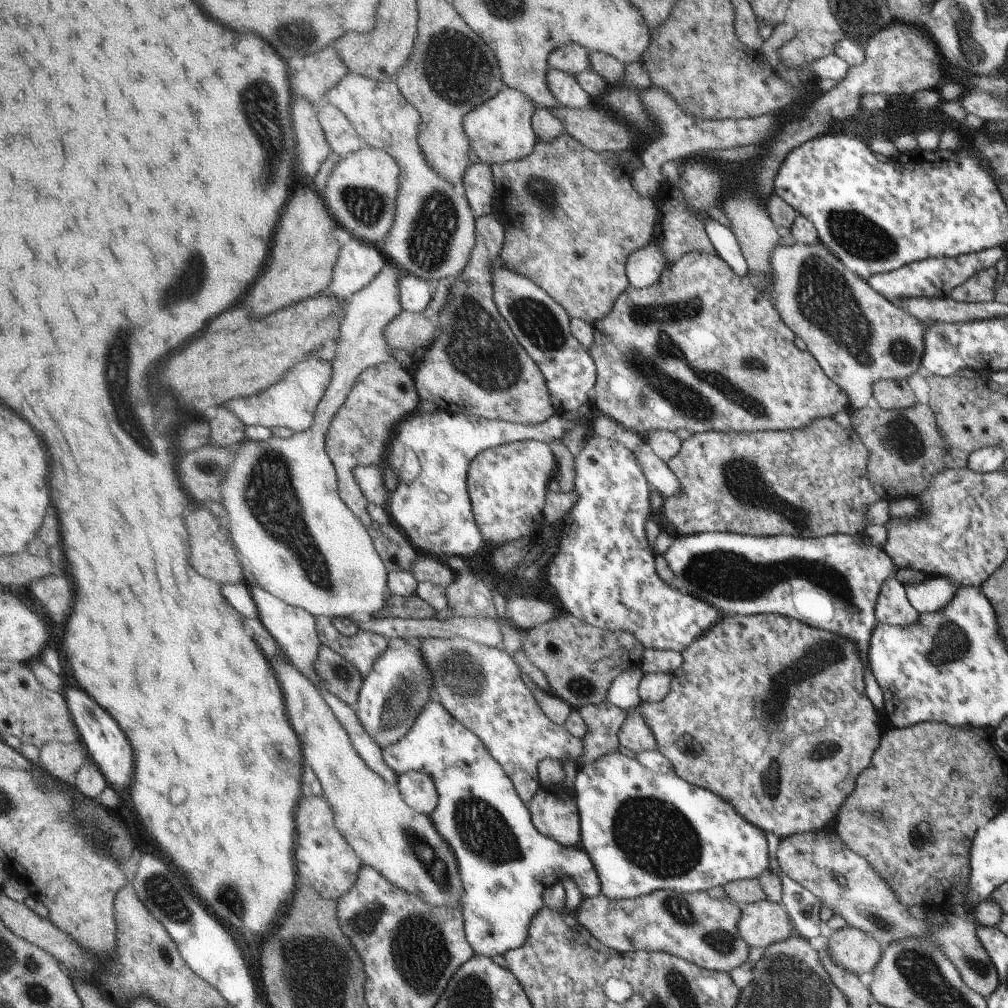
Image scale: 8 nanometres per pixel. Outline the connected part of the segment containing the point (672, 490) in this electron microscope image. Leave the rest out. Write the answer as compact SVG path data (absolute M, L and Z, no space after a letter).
M646 441L634 454L649 478L650 484L654 485L663 500L676 497L683 490L678 477L669 469L667 463L653 453Z

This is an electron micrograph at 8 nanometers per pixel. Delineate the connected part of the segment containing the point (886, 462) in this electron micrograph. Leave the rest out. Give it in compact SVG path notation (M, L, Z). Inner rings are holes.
M918 401L902 410L886 410L874 404L854 412L851 424L869 449L870 480L882 499L920 495L938 473L966 467L968 454L951 447L938 434L929 404Z

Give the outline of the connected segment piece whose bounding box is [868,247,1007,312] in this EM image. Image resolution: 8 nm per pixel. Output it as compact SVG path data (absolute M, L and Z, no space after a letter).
M994 247L986 249L985 251L980 251L979 253L962 255L960 258L956 259L950 257L936 257L914 261L913 263L908 263L907 265L901 266L899 269L894 269L887 273L872 275L868 281L883 297L886 297L908 312L908 310L902 306L901 301L918 297L928 297L929 299L948 297L953 288L964 284L968 279L972 278L974 274L979 274L982 270L995 267L996 262L1006 256L1006 251L1007 250L1002 247Z

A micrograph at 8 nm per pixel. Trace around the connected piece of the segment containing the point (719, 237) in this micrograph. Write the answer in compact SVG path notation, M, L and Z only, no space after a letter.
M688 204L686 211L690 216L700 221L704 226L706 234L710 239L711 245L715 248L718 256L722 257L733 272L739 277L747 274L747 262L741 253L740 245L731 231L731 228L721 224L719 221L712 220L694 206Z

